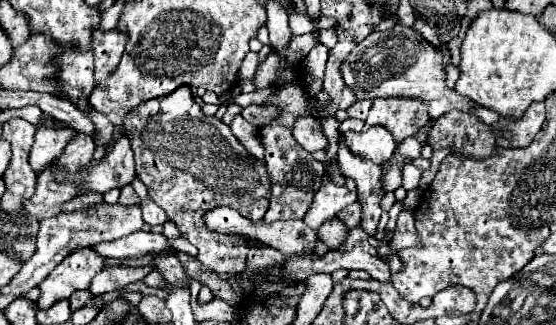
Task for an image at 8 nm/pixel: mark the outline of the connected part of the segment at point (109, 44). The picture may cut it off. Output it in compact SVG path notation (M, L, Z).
M93 30L93 52L95 52L95 82L103 82L119 64L119 58L125 50L127 36L123 32Z

